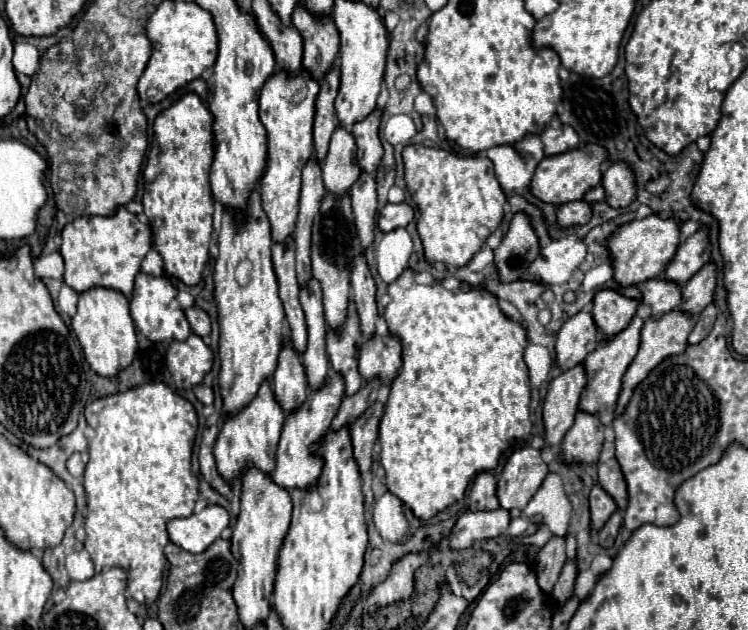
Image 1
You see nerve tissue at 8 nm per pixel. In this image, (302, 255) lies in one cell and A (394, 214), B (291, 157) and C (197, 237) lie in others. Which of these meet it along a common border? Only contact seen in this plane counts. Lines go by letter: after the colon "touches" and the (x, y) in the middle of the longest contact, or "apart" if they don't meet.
A: apart
B: touches (299, 195)
C: apart

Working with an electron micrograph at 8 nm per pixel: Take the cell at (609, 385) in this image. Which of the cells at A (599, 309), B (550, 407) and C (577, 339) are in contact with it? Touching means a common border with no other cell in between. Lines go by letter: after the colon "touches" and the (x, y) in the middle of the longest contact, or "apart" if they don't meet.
A: touches (621, 331)
B: touches (584, 386)
C: touches (591, 351)

